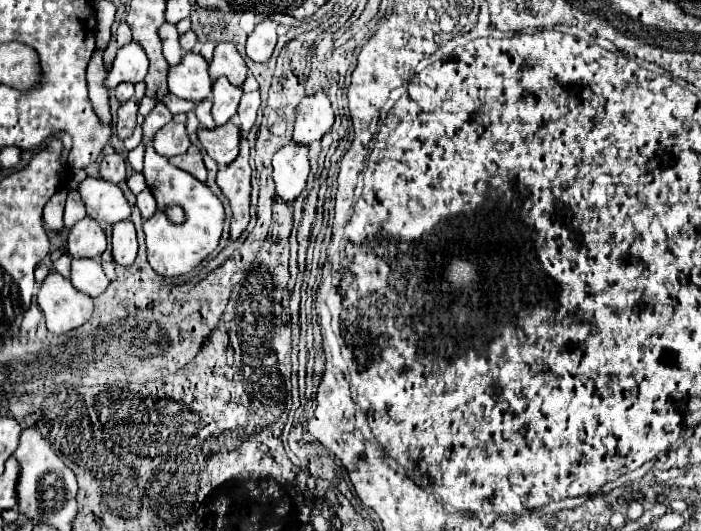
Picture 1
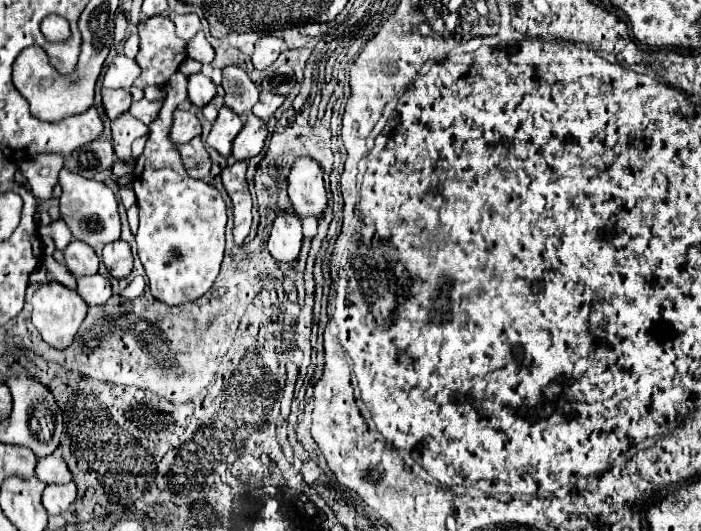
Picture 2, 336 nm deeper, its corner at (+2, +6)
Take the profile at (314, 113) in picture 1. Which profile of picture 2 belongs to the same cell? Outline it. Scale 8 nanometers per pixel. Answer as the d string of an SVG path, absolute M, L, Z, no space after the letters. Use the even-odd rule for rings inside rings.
M313 159L295 161L289 175L289 199L299 219L305 217L323 219L327 209L323 171Z

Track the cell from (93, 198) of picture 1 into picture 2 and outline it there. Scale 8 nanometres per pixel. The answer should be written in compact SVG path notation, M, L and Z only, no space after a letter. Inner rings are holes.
M63 169L61 187L63 187L63 195L59 199L61 219L71 229L73 239L79 239L91 247L107 245L107 243L113 243L119 239L121 223L119 223L119 213L117 213L117 199L105 183L99 183L95 179L83 179L81 175L75 175L75 173Z

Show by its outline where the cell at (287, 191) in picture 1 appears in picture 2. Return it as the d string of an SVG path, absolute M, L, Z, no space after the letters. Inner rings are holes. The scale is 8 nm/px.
M275 211L275 223L273 223L273 231L271 237L267 241L267 249L271 253L271 257L275 259L275 263L281 265L289 265L295 263L301 251L301 223L295 217L295 213L289 211Z

